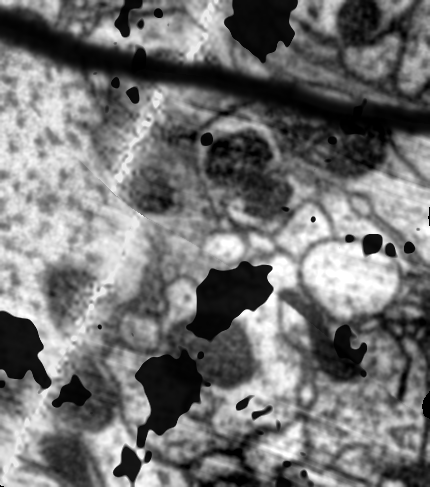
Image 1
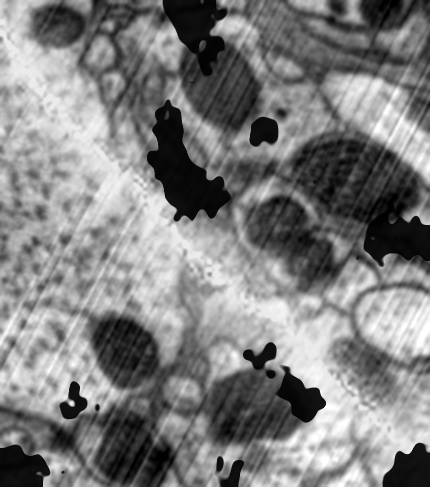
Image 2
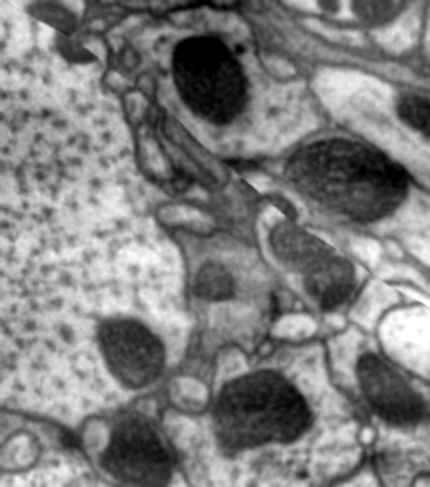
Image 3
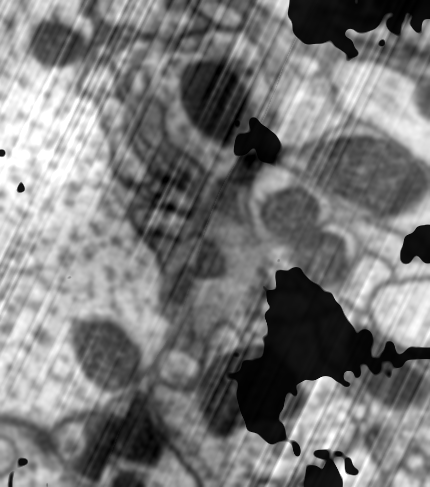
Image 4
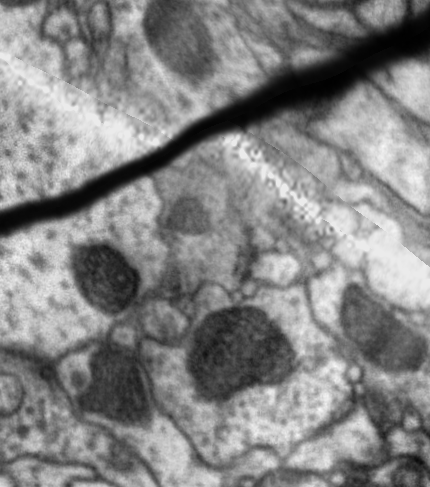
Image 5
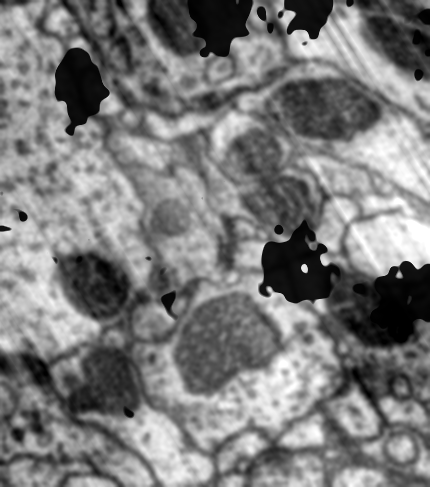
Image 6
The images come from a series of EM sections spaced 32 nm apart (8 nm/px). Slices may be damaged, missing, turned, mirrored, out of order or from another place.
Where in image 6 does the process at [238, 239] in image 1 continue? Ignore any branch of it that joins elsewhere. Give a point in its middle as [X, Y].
[253, 255]

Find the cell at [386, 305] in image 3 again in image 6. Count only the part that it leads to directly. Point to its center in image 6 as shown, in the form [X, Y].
[337, 213]

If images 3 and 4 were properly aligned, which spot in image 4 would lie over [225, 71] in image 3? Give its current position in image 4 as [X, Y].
[233, 95]

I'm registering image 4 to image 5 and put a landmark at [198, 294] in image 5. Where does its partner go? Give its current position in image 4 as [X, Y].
[211, 338]

